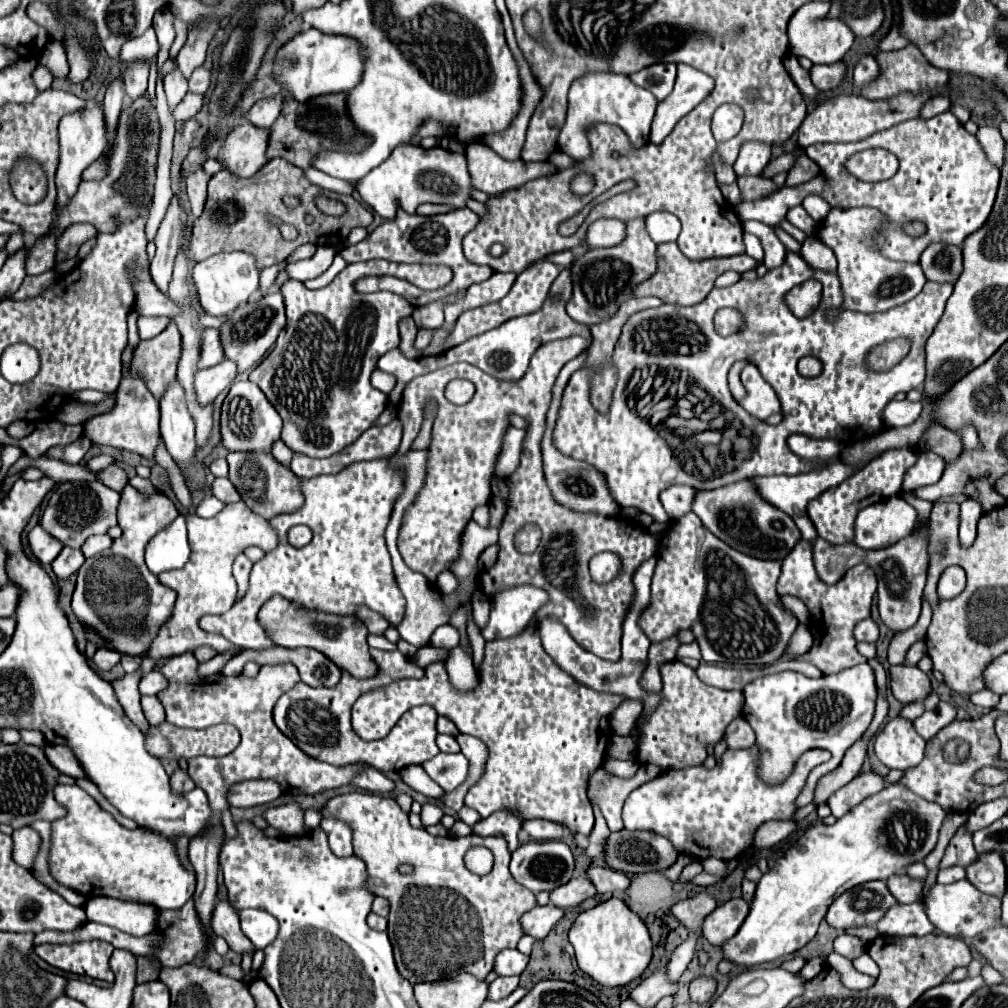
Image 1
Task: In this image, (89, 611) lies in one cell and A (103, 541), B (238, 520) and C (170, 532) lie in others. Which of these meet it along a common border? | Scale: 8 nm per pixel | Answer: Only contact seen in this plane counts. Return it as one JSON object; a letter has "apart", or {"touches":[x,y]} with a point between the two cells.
{"A":{"touches":[100,551]},"B":{"touches":[168,617]},"C":{"touches":[147,544]}}

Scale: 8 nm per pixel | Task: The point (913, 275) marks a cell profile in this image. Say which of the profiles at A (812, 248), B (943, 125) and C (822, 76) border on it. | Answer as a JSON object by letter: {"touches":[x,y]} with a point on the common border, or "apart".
{"A":{"touches":[828,247]},"B":{"touches":[857,206]},"C":"apart"}

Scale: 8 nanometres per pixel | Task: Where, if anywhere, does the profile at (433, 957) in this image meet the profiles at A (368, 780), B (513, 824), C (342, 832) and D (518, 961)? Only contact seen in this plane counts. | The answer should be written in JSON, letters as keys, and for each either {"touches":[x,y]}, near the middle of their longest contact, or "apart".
{"A":{"touches":[375,792]},"B":{"touches":[494,836]},"C":{"touches":[347,825]},"D":{"touches":[498,953]}}

